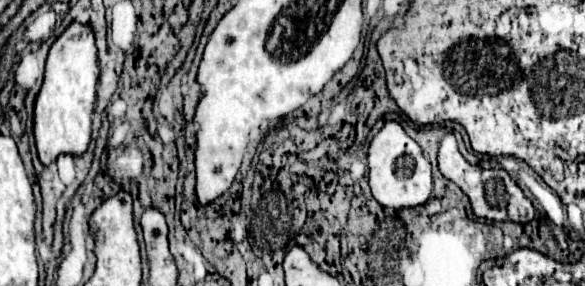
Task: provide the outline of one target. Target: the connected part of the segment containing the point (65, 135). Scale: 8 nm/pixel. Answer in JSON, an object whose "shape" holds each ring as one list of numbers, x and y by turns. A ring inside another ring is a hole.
{"shape":[[72,22,50,46,42,88,34,102,34,142,38,158,44,166,54,162,58,154,84,154,90,142,90,126,96,102,96,46,92,28]]}

